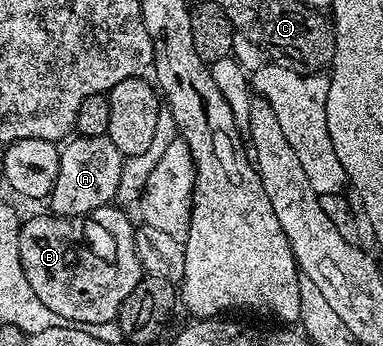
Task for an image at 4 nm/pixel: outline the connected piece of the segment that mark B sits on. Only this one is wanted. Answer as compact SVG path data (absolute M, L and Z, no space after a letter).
M106 205L95 209L92 215L62 217L52 213L26 218L19 233L19 257L27 282L35 289L51 313L59 313L69 325L93 325L116 320L123 301L131 297L135 285L143 277L141 262L135 253L135 223L132 223L120 206Z

